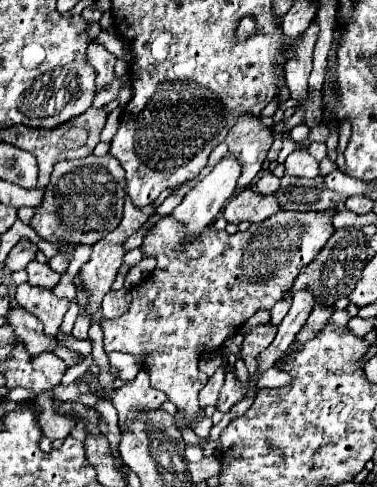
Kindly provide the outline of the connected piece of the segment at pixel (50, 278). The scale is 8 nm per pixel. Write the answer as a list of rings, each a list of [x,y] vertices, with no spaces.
[[[33,261],[29,263],[29,267],[25,269],[27,275],[29,275],[29,283],[31,285],[39,285],[39,287],[49,287],[53,289],[57,283],[59,283],[59,273],[55,273],[47,263],[39,263],[39,261]]]

